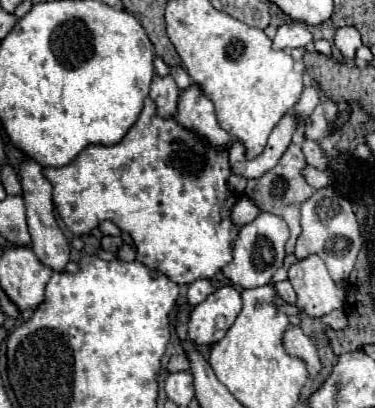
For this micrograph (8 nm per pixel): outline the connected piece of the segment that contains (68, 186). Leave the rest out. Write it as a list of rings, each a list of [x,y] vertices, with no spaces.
[[[151,97],[145,99],[137,123],[117,145],[89,145],[69,165],[45,167],[43,175],[53,185],[57,213],[75,235],[85,235],[101,221],[109,219],[121,231],[131,235],[141,263],[165,273],[177,285],[211,279],[225,267],[225,263],[233,261],[233,239],[237,239],[241,227],[233,223],[231,217],[231,209],[237,205],[239,195],[227,187],[231,175],[227,147],[213,147],[205,137],[179,125],[175,117],[159,117]]]

